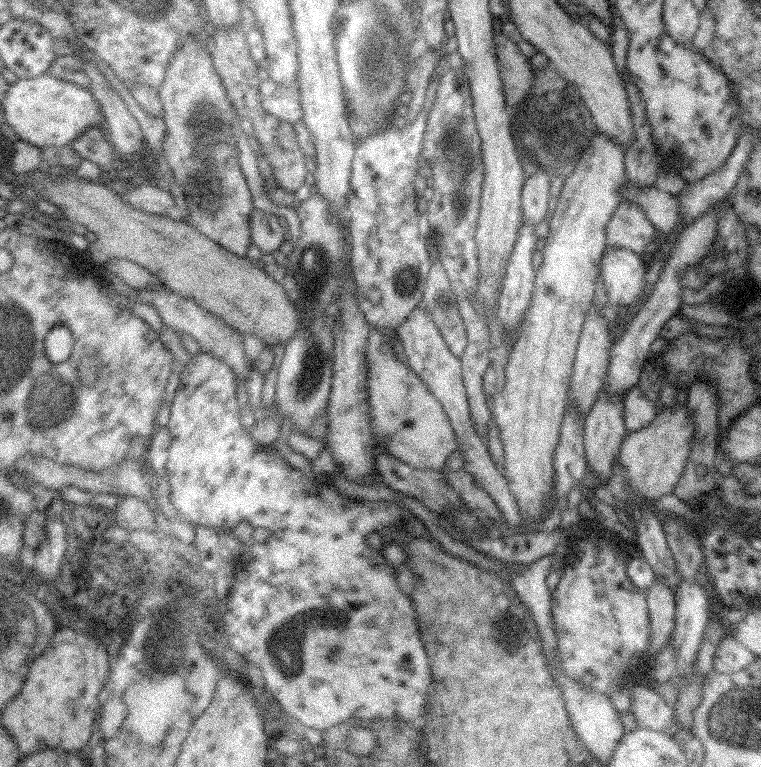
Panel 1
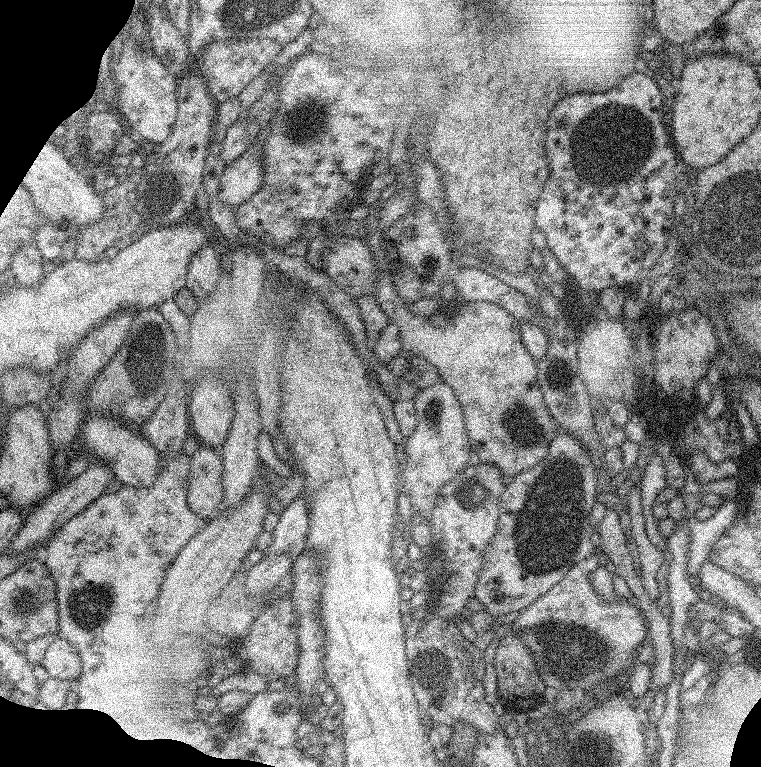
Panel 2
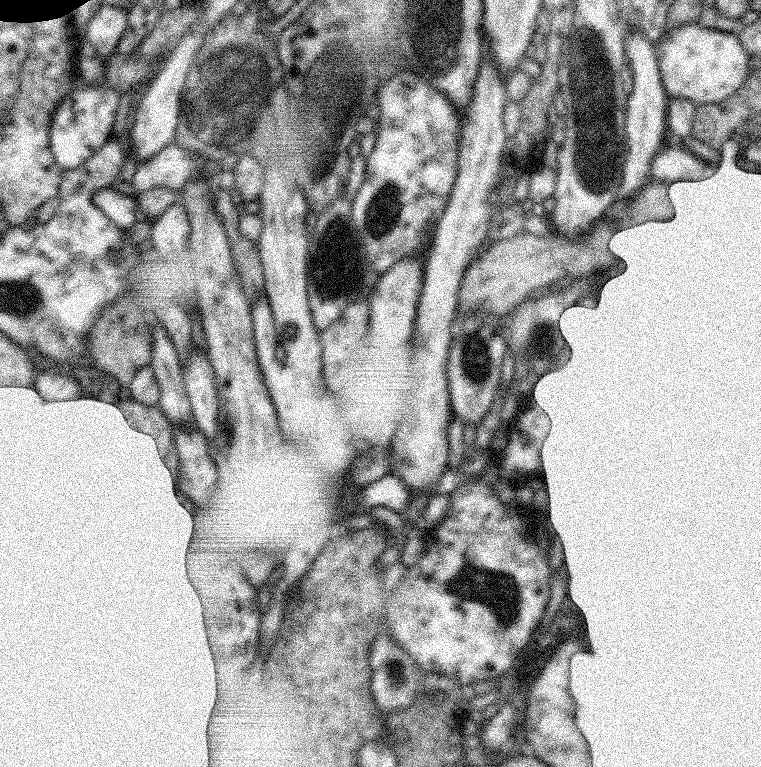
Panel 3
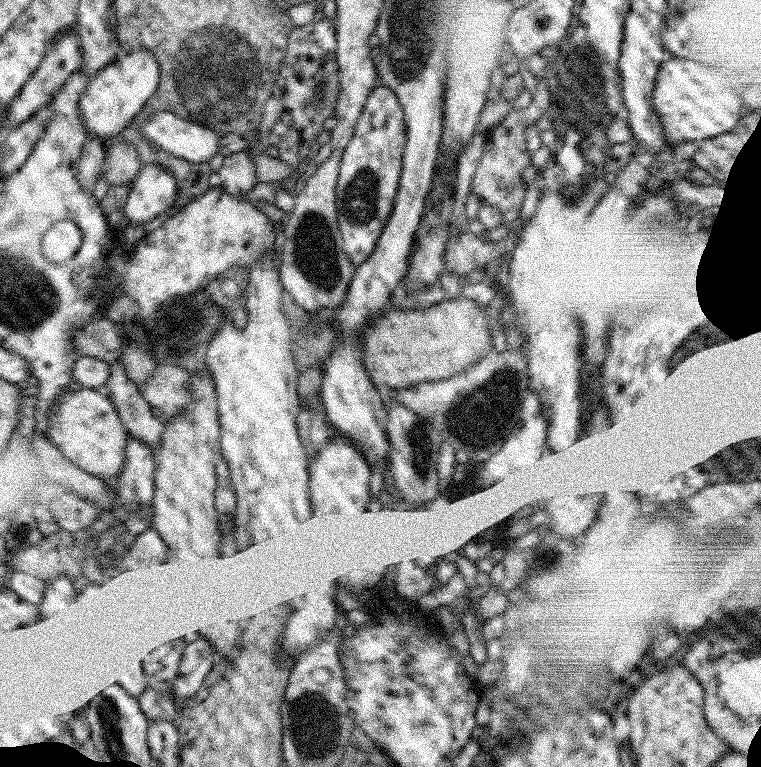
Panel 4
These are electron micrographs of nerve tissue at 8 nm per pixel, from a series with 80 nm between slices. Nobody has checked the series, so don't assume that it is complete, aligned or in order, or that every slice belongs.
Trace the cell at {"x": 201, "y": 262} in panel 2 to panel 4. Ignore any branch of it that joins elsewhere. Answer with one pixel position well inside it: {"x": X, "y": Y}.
{"x": 94, "y": 374}

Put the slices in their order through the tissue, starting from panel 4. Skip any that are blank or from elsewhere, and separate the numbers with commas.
4, 3, 1, 2

